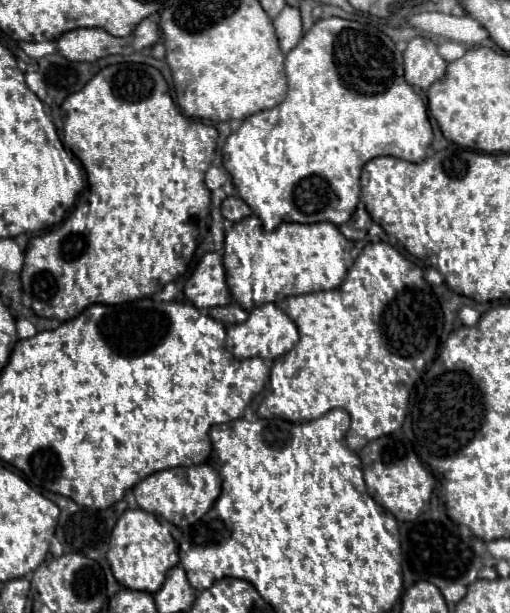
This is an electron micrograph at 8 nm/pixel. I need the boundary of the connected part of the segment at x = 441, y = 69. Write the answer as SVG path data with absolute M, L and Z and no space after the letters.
M414 37L404 51L404 79L412 87L428 89L446 73L446 61L426 37Z

